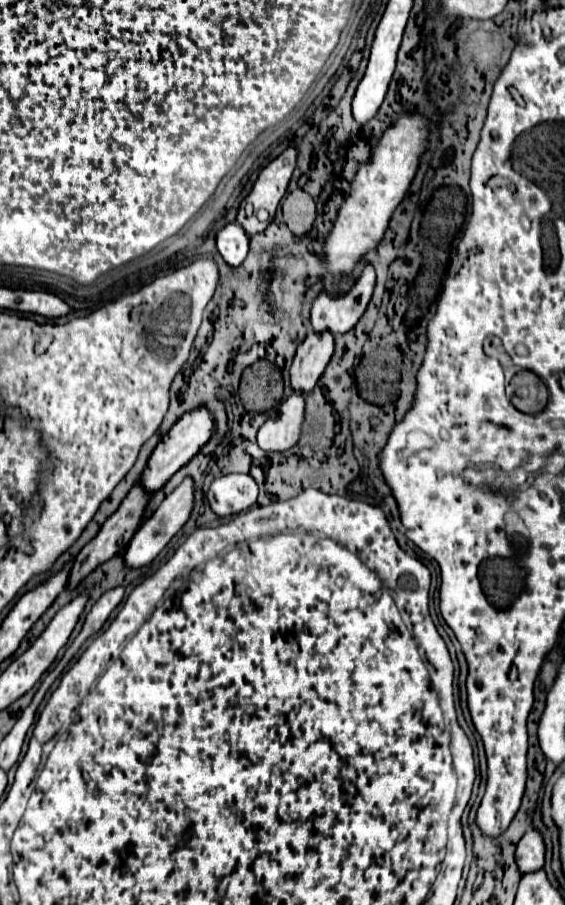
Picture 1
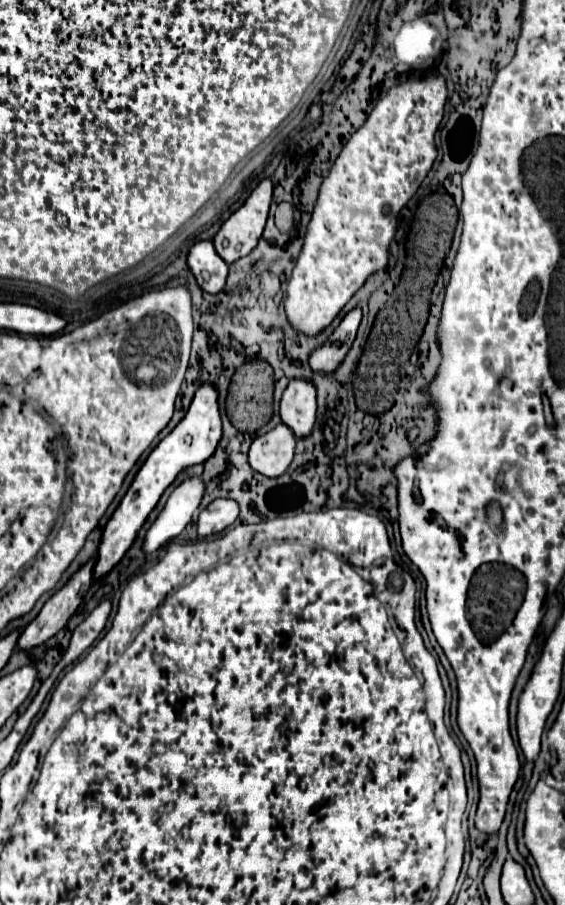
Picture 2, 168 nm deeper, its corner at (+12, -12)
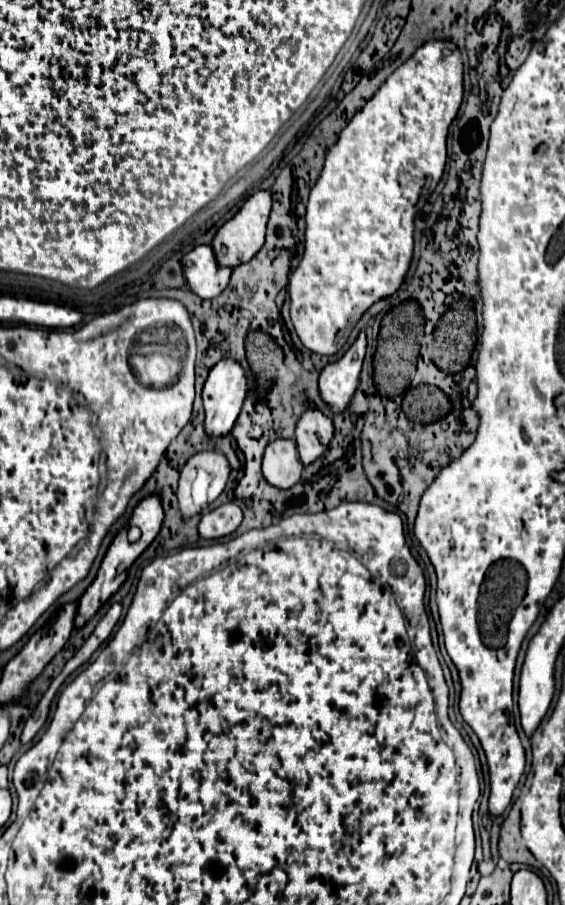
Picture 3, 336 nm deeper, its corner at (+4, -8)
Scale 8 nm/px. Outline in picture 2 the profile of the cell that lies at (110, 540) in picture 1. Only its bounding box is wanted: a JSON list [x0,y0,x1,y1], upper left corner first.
[17,559,95,649]

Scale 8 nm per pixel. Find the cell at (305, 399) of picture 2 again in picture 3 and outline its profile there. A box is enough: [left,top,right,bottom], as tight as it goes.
[297,409,335,465]

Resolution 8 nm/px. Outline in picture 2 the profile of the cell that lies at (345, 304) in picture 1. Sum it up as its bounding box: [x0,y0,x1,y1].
[309,307,361,373]

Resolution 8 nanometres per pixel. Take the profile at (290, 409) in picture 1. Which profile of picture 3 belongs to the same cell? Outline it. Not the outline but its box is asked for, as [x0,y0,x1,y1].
[263,439,303,489]

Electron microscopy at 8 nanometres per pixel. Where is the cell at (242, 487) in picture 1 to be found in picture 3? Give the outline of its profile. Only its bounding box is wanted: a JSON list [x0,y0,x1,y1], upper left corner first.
[197,503,243,539]

